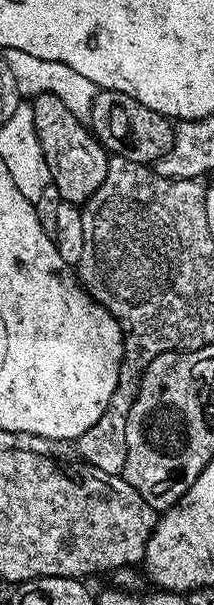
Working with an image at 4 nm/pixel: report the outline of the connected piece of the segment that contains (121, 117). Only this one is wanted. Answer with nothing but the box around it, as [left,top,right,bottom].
[95,91,175,166]

